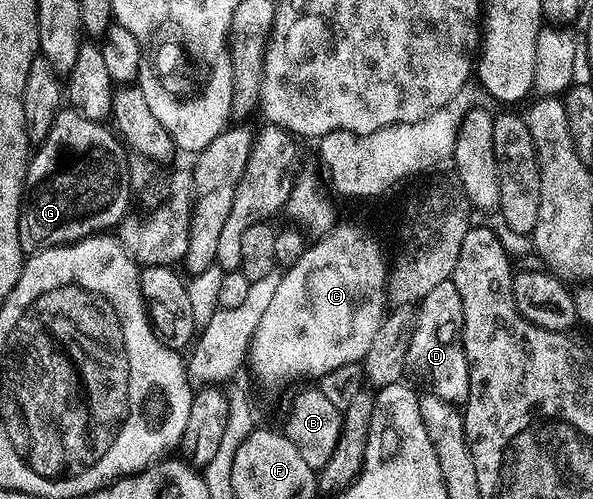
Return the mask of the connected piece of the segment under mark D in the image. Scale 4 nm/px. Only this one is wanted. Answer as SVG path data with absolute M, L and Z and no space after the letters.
M450 280L437 284L432 291L426 292L426 296L418 304L405 358L407 373L412 373L424 385L425 391L457 404L467 402L470 388L464 346L460 343L461 328L462 296L458 296L458 288L454 288Z

